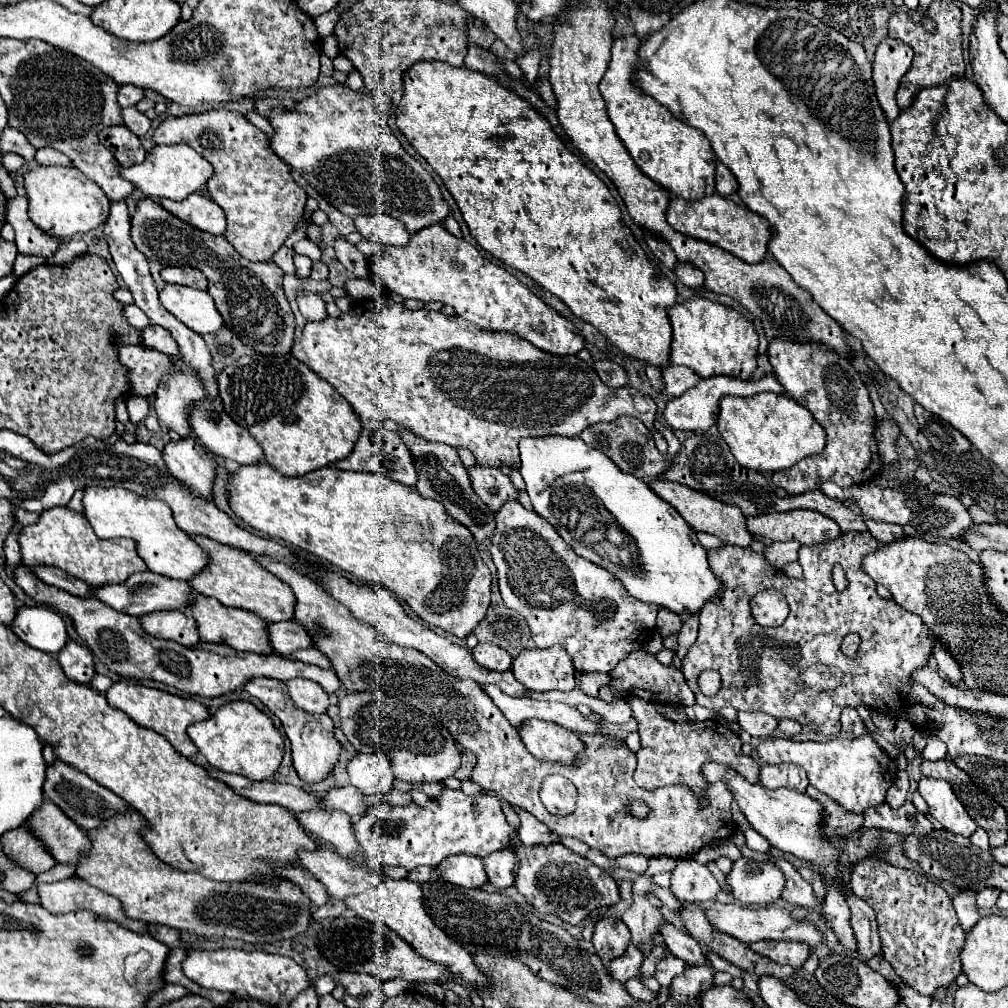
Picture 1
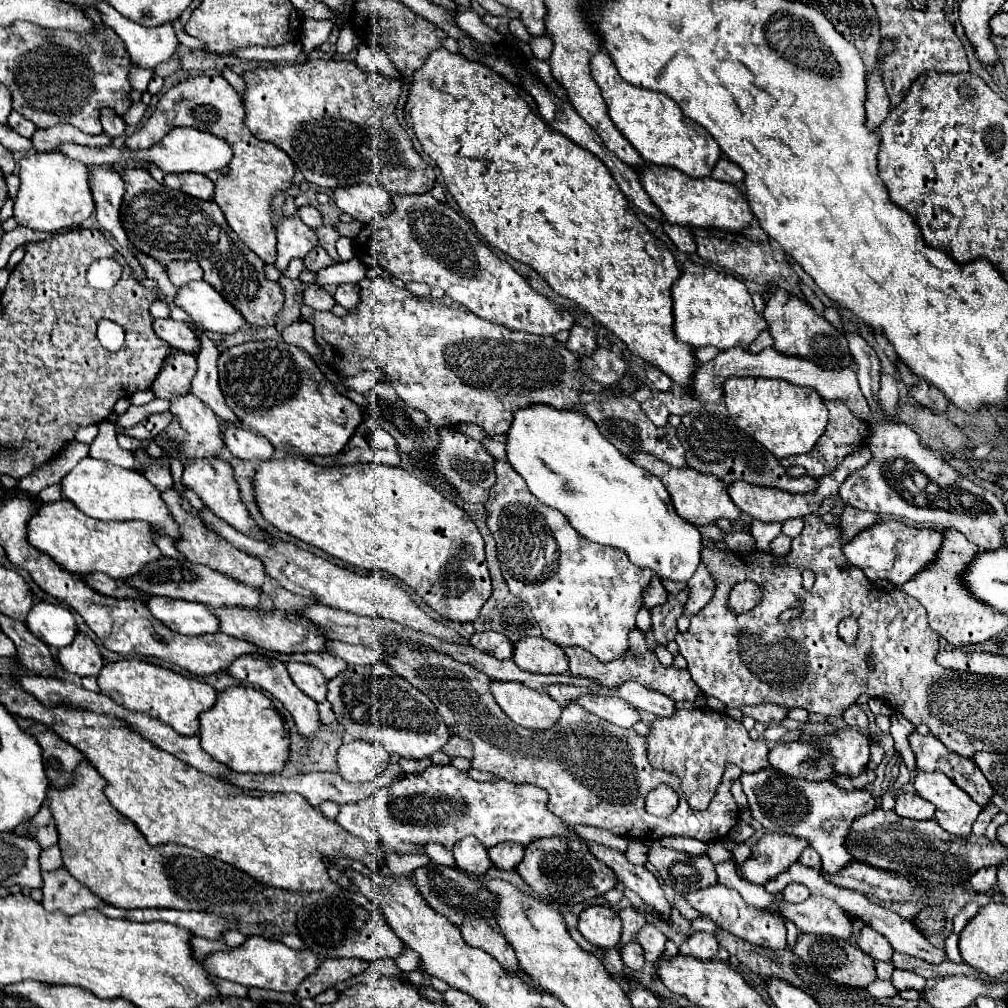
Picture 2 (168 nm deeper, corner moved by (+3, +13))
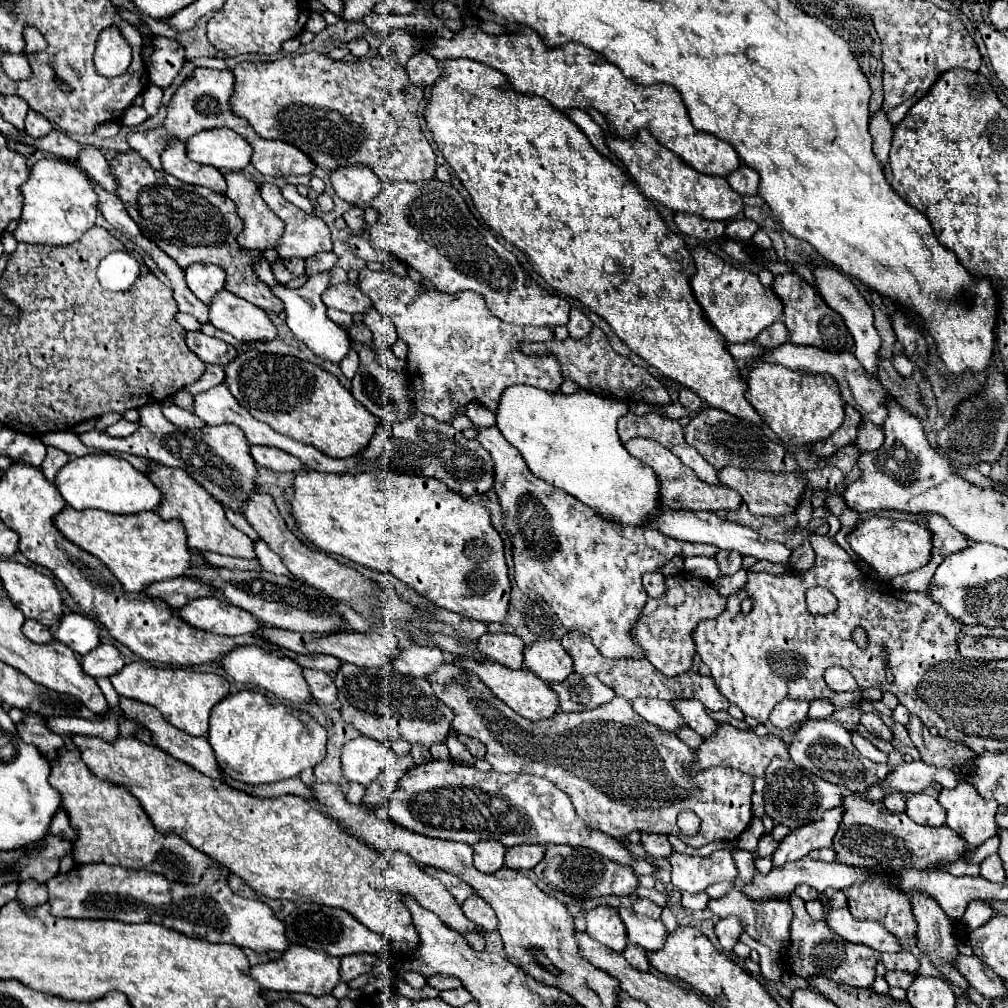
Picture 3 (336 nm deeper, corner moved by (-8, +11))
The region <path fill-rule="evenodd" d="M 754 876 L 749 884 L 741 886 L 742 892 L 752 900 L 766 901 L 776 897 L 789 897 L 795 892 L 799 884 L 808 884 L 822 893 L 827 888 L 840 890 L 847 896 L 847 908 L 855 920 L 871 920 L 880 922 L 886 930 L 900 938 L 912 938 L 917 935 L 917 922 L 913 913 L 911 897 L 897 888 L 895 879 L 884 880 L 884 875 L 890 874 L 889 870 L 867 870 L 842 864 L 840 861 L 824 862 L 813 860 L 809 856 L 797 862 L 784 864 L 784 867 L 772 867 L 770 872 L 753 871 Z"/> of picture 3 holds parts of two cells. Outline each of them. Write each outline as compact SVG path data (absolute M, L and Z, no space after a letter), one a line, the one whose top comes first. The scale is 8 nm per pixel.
M804 856L803 859L797 862L784 864L784 867L772 867L770 872L763 874L762 872L753 871L754 876L749 884L741 886L742 892L752 900L766 901L776 897L789 897L795 892L796 886L799 884L808 884L812 888L816 888L822 893L827 888L835 890L849 889L857 883L867 883L870 879L870 872L864 868L852 867L852 865L842 864L840 861L824 862L821 860L813 860L809 856Z
M870 870L870 879L867 883L857 883L849 889L842 889L841 892L847 896L847 908L855 920L871 920L880 922L886 930L900 938L912 938L917 935L917 922L913 913L911 897L904 891L897 888L895 879L884 880L884 875L890 874L889 870Z

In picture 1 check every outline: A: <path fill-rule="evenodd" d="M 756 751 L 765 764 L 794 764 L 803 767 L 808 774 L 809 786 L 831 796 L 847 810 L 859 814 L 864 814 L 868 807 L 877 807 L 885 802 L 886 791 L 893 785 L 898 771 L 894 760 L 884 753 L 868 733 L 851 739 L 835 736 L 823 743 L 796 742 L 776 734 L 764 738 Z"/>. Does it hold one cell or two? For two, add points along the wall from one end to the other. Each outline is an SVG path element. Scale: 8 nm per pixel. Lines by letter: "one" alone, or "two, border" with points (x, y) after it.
A: one

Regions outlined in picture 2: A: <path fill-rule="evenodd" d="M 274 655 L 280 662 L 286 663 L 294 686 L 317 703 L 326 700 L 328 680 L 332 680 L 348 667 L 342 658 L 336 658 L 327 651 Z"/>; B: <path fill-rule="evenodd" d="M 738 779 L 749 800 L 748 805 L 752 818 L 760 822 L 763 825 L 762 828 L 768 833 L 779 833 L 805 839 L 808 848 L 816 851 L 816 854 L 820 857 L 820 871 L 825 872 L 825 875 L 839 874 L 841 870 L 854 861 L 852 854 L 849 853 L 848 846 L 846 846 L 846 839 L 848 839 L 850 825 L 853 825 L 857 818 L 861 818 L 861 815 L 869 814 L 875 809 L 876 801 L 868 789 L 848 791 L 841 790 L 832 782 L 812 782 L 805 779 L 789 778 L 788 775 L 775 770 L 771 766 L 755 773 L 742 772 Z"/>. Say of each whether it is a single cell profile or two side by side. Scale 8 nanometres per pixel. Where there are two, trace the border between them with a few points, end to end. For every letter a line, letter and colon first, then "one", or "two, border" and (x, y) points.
A: two, border (286, 663), (291, 660), (310, 663), (327, 681)
B: one

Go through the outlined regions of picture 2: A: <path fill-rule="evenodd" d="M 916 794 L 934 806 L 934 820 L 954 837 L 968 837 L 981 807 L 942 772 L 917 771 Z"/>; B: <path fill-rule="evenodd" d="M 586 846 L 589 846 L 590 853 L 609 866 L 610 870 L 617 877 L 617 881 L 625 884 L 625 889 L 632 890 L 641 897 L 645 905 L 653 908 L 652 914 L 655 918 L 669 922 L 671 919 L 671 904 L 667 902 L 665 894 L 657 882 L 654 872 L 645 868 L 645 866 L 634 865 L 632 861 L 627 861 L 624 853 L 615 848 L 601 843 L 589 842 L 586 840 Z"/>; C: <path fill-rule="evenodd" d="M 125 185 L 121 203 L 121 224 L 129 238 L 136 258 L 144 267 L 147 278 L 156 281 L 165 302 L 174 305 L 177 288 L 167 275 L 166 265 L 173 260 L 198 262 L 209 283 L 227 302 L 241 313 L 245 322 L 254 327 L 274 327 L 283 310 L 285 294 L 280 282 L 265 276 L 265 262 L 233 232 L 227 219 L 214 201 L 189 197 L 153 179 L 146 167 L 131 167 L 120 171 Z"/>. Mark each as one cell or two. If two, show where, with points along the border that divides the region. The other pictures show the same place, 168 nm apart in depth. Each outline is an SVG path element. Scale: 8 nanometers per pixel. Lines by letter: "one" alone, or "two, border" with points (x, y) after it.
A: one
B: one
C: two, border (137, 251), (148, 254), (165, 265)

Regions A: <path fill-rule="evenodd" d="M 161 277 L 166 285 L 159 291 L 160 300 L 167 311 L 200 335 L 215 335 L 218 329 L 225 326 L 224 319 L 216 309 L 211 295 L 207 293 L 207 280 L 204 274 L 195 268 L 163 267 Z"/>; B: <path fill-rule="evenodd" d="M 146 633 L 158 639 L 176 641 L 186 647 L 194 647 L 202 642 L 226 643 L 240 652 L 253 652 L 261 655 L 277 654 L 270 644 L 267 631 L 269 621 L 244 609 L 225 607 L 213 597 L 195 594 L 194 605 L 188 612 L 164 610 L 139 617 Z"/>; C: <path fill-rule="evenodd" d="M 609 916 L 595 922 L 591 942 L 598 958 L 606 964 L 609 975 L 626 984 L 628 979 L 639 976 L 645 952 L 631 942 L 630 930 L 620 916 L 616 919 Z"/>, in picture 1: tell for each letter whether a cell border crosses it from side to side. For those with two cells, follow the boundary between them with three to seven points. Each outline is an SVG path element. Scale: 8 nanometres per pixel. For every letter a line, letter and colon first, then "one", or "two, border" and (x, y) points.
A: two, border (166, 284), (173, 283), (206, 290)
B: two, border (188, 612), (195, 620), (201, 640)
C: two, border (631, 942), (620, 956), (612, 958), (606, 964)

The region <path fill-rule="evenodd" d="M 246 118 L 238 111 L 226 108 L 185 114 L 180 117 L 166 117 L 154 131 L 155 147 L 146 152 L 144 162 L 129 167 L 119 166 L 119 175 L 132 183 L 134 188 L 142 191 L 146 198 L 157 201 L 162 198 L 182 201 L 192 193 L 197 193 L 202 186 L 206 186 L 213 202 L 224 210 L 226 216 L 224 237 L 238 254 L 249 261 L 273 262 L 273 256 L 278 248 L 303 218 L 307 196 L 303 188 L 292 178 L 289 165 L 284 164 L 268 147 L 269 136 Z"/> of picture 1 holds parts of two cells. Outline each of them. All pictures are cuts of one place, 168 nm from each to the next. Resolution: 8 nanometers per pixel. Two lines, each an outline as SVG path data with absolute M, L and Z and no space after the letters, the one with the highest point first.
M226 108L185 114L180 117L166 117L154 131L153 142L155 145L187 143L189 147L197 151L197 154L204 156L214 167L213 175L205 186L213 202L224 210L226 216L224 237L240 256L249 261L273 262L273 256L278 248L293 233L295 225L303 218L307 196L303 188L292 178L289 165L284 164L268 147L269 136L246 118L238 111Z
M178 143L174 145L155 145L150 151L146 152L144 162L130 165L129 167L119 166L119 175L123 179L132 183L134 188L142 191L146 198L159 201L162 198L170 198L174 201L182 201L192 193L197 193L202 186L205 186L213 175L214 167L204 158L197 154L187 143Z

